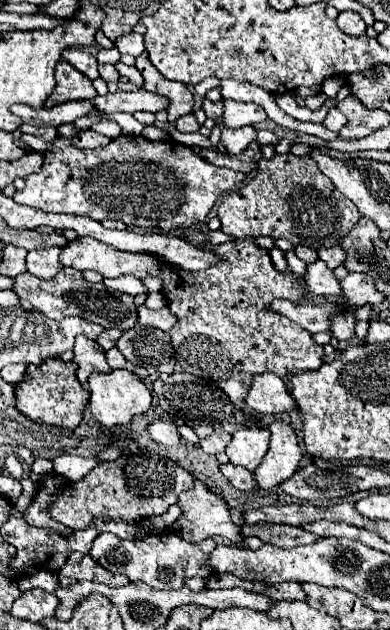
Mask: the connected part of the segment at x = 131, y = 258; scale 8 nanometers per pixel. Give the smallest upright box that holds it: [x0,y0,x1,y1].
[61,237,323,403]

